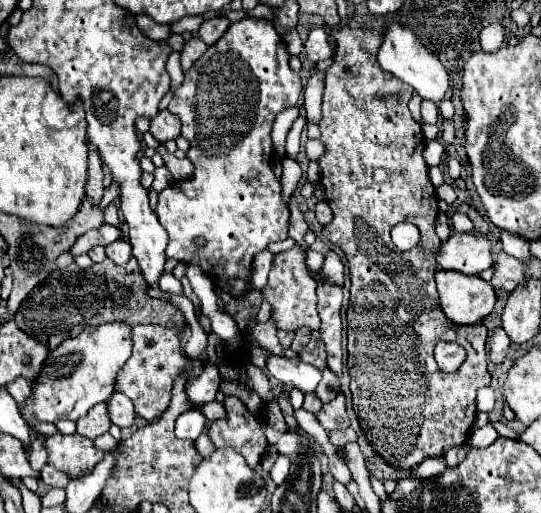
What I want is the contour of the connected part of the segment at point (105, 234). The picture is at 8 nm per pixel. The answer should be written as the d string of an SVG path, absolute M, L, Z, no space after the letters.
M104 224L96 230L90 230L86 234L82 234L76 244L70 248L72 254L86 254L90 248L94 246L108 246L110 242L116 242L116 240L122 240L122 230L116 228L116 226L110 226L110 224Z

